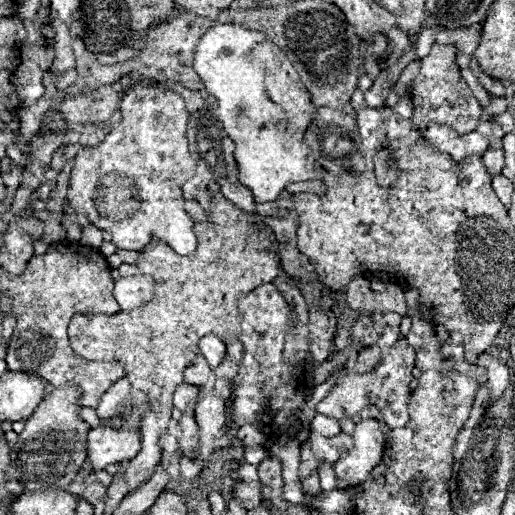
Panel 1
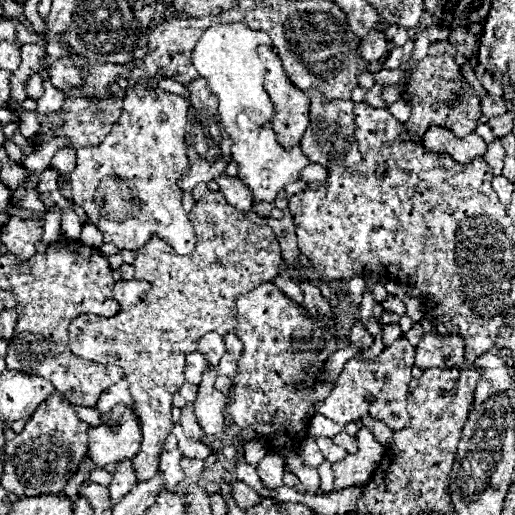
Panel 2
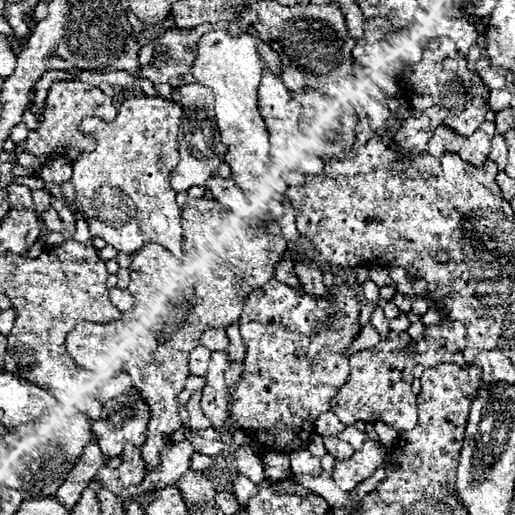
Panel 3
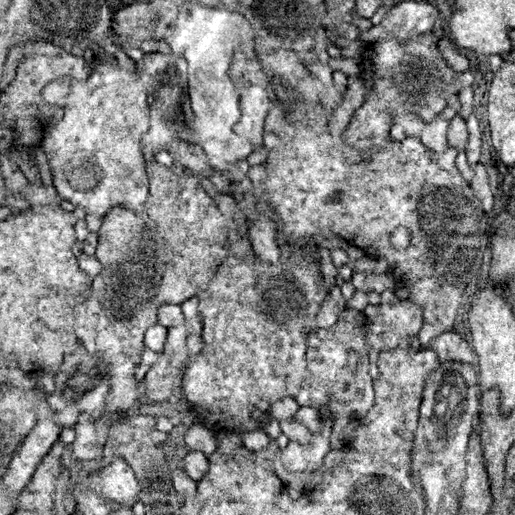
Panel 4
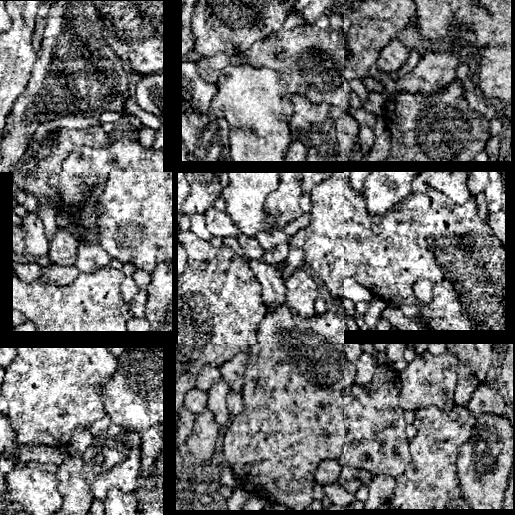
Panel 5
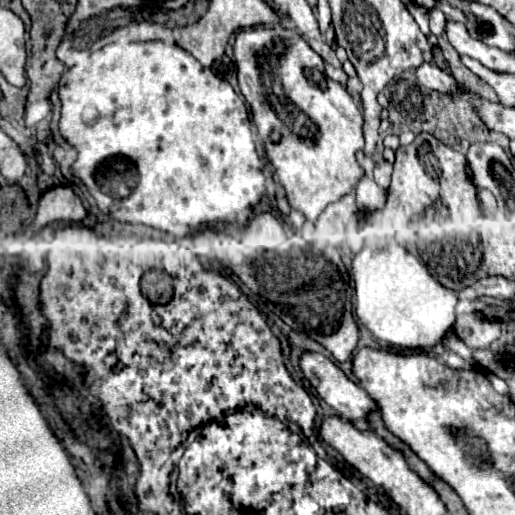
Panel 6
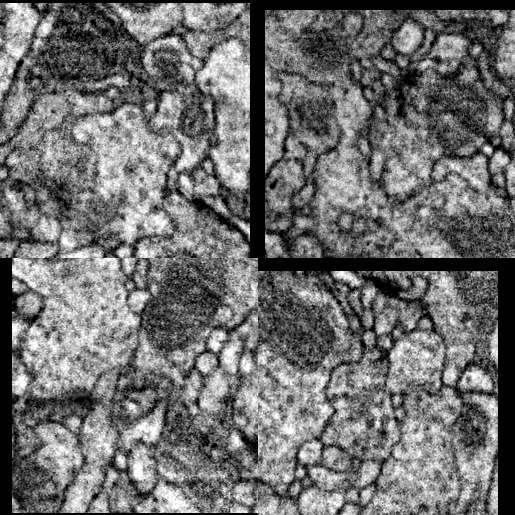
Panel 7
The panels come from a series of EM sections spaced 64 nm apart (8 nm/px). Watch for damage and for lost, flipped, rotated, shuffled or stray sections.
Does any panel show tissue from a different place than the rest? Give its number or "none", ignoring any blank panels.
6

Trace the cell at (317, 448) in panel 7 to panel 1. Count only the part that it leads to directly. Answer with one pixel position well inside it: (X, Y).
(327, 425)

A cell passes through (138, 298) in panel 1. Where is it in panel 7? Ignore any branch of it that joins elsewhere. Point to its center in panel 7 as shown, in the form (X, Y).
(137, 301)

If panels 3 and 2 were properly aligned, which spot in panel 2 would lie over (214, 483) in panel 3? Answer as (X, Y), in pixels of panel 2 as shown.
(209, 488)

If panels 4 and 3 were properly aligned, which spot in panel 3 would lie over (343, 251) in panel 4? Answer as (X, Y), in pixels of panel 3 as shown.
(385, 271)

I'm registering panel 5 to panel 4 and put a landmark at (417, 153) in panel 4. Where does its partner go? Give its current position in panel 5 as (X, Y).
(438, 202)

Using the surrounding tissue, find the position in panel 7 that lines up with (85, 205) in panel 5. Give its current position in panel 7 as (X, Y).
(67, 180)

